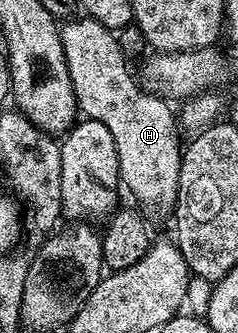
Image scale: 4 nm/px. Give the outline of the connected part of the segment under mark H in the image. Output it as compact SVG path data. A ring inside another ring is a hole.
M89 17L71 18L69 21L63 22L60 27L60 34L62 36L62 44L64 45L64 61L68 65L68 77L72 77L72 89L74 90L74 102L77 110L81 112L85 118L95 119L100 121L108 129L108 133L112 133L112 141L116 141L116 157L118 158L118 178L124 184L128 190L134 194L133 202L137 204L139 208L147 216L152 215L166 215L169 216L174 210L174 202L178 200L178 178L180 177L180 161L182 160L182 152L184 150L183 140L178 140L180 136L180 123L176 118L176 111L169 107L171 104L167 102L165 98L157 99L154 95L149 95L146 91L141 91L138 88L138 83L134 80L134 75L130 72L130 67L126 64L126 55L122 52L122 47L118 44L119 36L115 32L109 31L104 25L100 25L100 21Z

